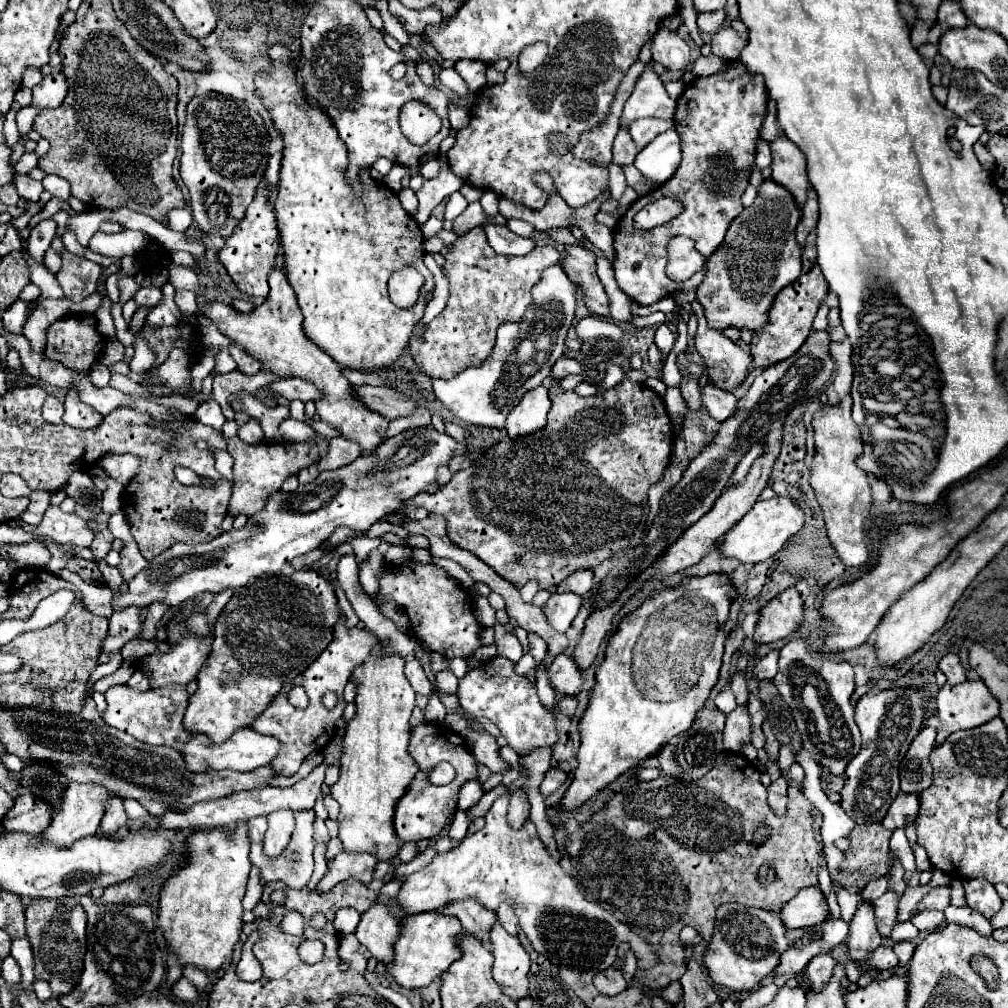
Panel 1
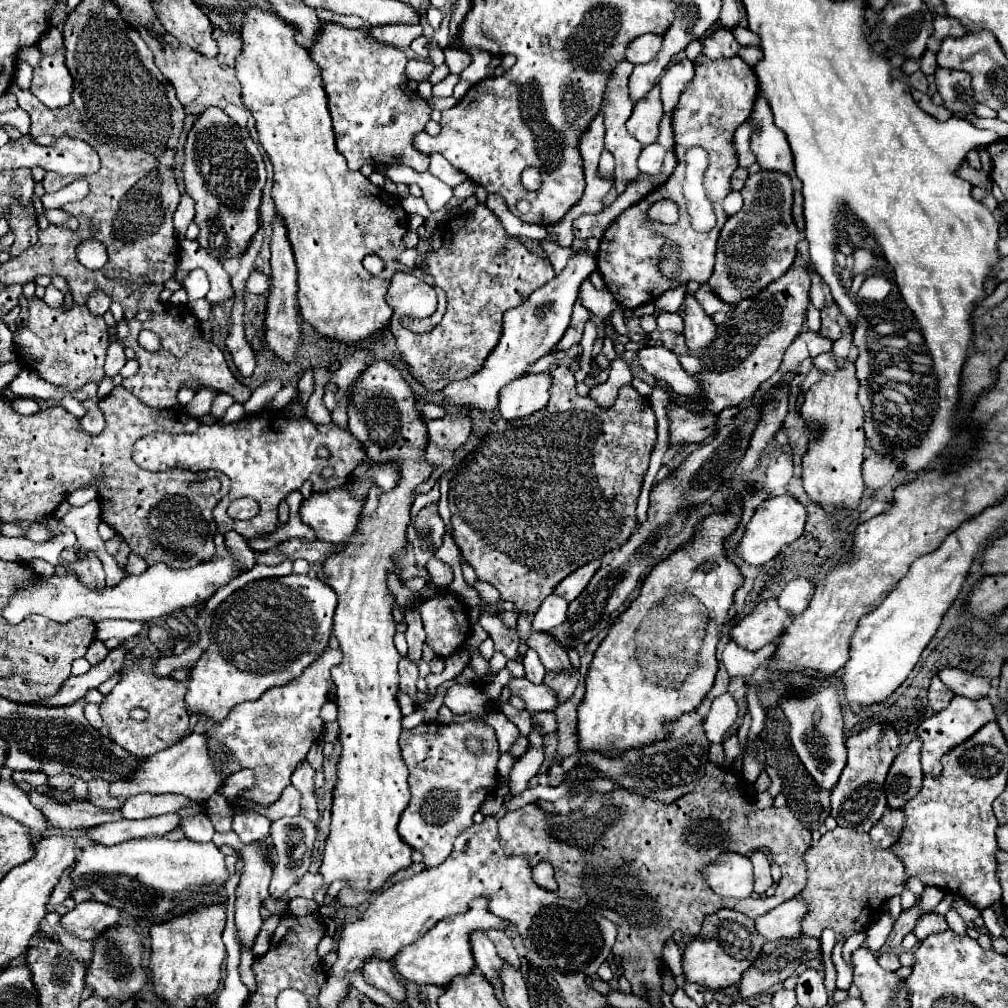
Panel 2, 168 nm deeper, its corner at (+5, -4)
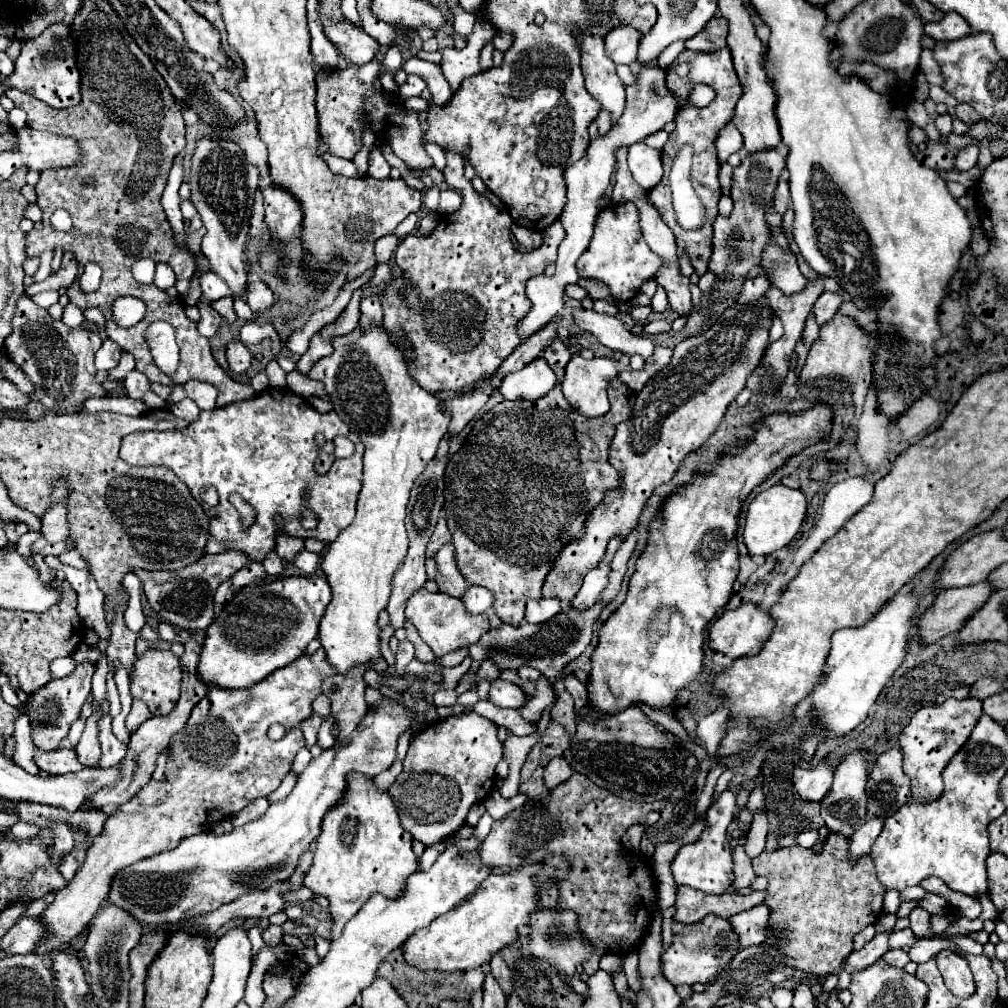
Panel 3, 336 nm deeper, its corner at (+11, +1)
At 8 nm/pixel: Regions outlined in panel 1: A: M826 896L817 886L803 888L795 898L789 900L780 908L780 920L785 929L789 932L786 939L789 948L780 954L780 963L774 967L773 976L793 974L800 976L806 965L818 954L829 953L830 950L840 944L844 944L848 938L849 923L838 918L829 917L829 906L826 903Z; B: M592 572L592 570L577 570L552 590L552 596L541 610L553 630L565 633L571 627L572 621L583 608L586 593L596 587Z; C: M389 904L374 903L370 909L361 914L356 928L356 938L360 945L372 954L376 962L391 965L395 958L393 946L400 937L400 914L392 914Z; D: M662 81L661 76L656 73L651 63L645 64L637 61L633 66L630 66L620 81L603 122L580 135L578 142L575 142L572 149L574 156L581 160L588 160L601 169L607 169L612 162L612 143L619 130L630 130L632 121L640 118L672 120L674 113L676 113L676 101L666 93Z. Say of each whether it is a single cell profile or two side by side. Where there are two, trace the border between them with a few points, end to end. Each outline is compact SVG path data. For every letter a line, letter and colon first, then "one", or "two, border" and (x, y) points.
A: two, border (829, 917), (815, 925), (789, 930)
B: two, border (554, 590), (572, 591), (583, 598)
C: one
D: two, border (646, 64), (635, 79), (631, 93), (622, 108), (620, 116), (620, 126), (622, 128)

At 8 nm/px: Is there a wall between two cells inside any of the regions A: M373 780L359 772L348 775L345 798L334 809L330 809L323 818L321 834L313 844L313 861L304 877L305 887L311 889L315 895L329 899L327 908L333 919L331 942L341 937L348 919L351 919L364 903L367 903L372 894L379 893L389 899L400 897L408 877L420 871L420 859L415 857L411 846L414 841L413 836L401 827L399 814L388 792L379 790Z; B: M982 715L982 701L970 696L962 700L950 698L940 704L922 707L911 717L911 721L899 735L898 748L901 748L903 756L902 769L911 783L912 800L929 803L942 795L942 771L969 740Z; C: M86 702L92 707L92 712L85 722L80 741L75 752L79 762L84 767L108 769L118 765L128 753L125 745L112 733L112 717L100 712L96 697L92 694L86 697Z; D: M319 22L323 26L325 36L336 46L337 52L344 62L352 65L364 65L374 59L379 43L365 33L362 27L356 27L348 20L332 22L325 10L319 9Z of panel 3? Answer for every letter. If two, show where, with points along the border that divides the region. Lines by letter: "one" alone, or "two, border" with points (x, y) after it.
A: one
B: one
C: two, border (102, 714), (97, 720), (97, 739), (100, 756), (98, 763), (94, 766)
D: one

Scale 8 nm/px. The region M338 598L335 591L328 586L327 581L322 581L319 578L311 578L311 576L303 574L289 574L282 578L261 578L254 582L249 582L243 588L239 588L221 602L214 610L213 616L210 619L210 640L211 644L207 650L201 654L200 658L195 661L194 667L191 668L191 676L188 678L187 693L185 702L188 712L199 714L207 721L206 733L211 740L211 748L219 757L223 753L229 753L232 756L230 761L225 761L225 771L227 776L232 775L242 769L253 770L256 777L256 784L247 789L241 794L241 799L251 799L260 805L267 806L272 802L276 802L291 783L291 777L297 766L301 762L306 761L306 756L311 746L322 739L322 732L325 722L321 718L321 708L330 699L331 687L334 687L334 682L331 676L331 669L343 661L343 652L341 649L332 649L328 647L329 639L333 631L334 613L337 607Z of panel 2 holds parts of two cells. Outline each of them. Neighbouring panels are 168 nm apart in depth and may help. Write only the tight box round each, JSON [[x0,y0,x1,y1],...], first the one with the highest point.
[[185,574,337,723],[206,647,343,806]]

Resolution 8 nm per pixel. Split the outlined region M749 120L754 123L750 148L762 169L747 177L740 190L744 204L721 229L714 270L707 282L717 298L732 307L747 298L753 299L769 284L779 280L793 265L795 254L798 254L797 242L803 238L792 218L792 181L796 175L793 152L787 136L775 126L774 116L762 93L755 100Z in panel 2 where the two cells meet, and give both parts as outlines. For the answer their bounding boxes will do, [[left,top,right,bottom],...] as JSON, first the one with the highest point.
[[749,93,795,177],[707,169,803,307]]

